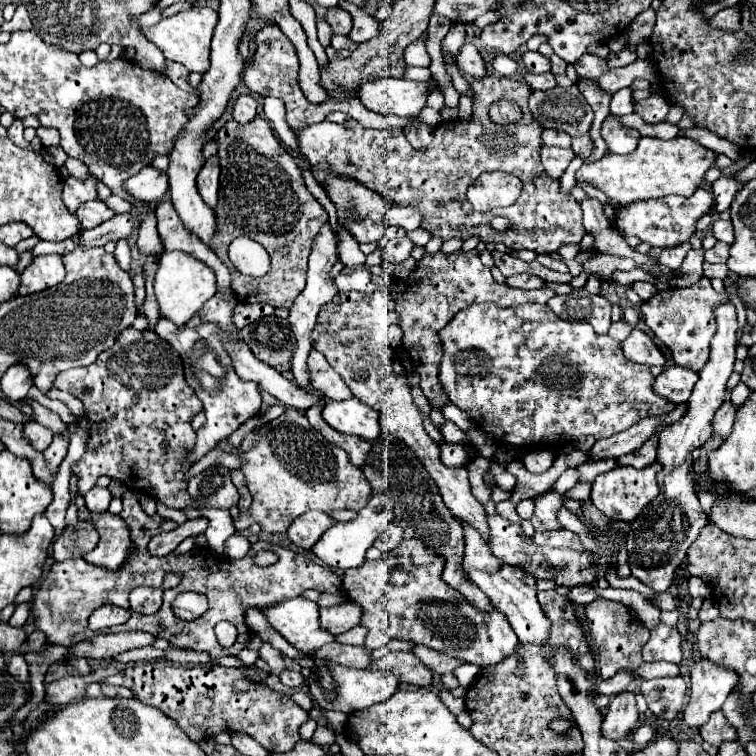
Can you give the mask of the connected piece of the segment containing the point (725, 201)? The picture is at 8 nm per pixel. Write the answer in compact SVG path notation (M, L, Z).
M730 174L730 176L720 176L714 184L712 184L712 192L714 192L714 200L716 200L716 210L718 212L724 212L730 208L736 192L744 186L740 182L736 182L734 178L736 174Z

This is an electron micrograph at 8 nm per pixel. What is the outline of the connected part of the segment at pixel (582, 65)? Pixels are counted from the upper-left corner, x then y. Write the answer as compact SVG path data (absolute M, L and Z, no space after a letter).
M584 54L580 56L580 60L574 62L574 68L576 68L576 74L578 78L600 78L604 72L608 72L608 64L606 60L598 58L598 56L592 56L592 54Z

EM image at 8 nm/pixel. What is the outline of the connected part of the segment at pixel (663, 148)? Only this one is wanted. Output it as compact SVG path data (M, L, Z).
M644 136L640 138L638 148L628 156L618 156L608 152L596 162L584 162L576 178L598 186L608 198L612 198L618 204L630 204L632 200L662 198L668 194L678 194L688 198L702 184L704 172L714 162L716 162L716 152L704 148L702 144L686 136L676 136L672 140Z

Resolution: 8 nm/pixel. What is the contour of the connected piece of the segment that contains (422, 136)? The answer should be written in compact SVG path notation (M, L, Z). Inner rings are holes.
M412 118L412 122L408 122L404 126L404 134L408 138L408 142L414 148L426 148L432 142L432 134L434 134L434 126L422 122L420 118Z

